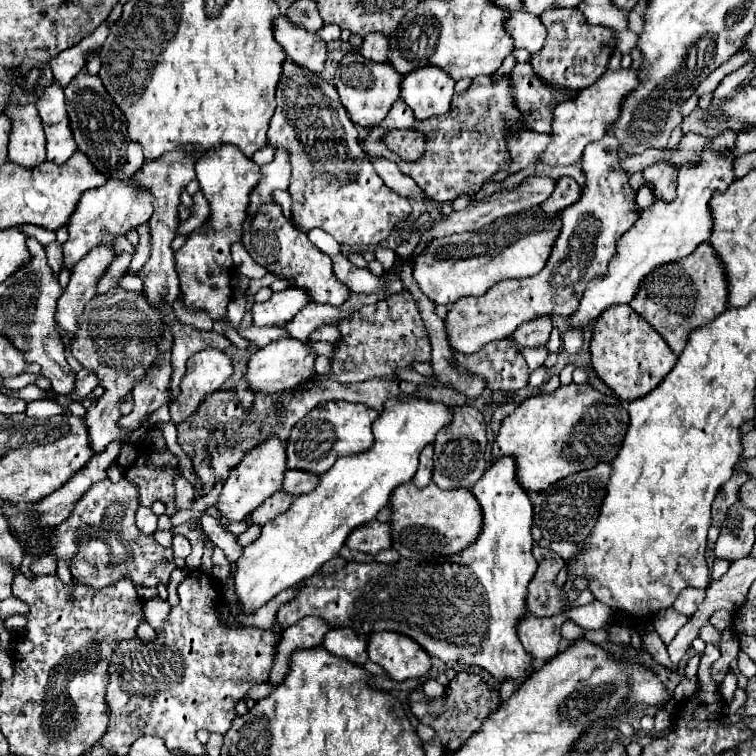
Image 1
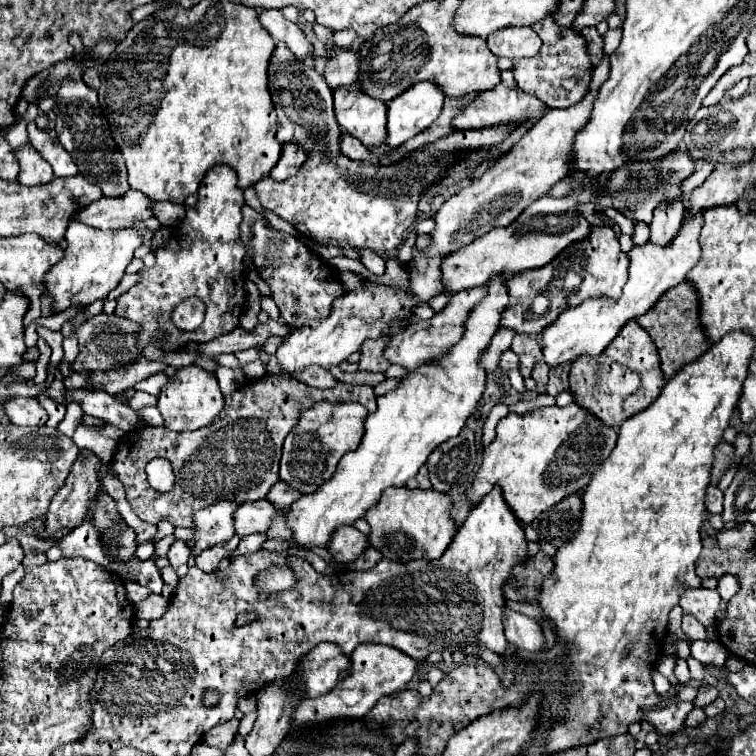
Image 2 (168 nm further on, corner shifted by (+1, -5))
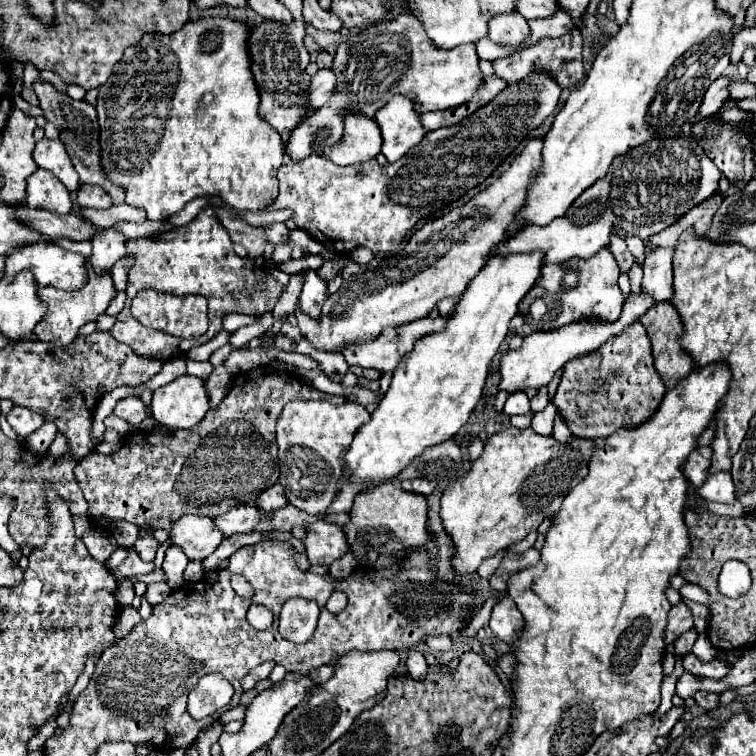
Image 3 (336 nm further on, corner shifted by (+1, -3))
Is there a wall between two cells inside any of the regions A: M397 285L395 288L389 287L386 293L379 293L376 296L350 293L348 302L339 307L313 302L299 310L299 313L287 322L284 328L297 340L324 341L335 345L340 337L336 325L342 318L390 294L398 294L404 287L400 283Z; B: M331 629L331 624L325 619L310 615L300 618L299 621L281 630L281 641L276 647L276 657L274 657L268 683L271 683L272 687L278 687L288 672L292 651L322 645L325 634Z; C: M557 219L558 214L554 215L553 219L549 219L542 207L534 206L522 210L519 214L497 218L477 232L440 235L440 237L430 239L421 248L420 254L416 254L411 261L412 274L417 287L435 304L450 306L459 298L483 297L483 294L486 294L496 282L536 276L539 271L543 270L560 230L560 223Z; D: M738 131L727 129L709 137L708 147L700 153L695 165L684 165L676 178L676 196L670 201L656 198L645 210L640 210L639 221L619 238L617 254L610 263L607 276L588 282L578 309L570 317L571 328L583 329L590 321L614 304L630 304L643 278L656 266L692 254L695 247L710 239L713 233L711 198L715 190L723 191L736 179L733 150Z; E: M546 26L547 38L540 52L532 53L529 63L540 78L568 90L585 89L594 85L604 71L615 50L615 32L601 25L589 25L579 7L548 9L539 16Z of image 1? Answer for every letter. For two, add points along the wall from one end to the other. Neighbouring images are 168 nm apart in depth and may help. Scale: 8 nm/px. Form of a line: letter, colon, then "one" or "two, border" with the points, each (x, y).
A: two, border (335, 325), (323, 324), (316, 328), (308, 336), (308, 339)
B: one
C: one
D: one
E: one

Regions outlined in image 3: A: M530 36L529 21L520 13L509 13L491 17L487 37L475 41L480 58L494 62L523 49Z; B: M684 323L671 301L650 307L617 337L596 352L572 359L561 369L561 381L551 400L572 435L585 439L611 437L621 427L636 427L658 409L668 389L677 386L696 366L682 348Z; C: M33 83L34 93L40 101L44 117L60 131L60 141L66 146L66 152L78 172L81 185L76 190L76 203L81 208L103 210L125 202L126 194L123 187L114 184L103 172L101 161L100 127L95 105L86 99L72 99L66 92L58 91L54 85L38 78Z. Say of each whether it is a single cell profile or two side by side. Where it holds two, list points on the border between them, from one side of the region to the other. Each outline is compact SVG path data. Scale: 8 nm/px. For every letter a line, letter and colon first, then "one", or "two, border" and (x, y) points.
A: two, border (487, 37), (499, 44), (511, 53)
B: two, border (637, 321), (644, 327), (650, 341), (653, 367), (661, 378), (666, 390)
C: two, border (81, 184), (93, 183), (101, 186), (109, 194), (112, 205)

